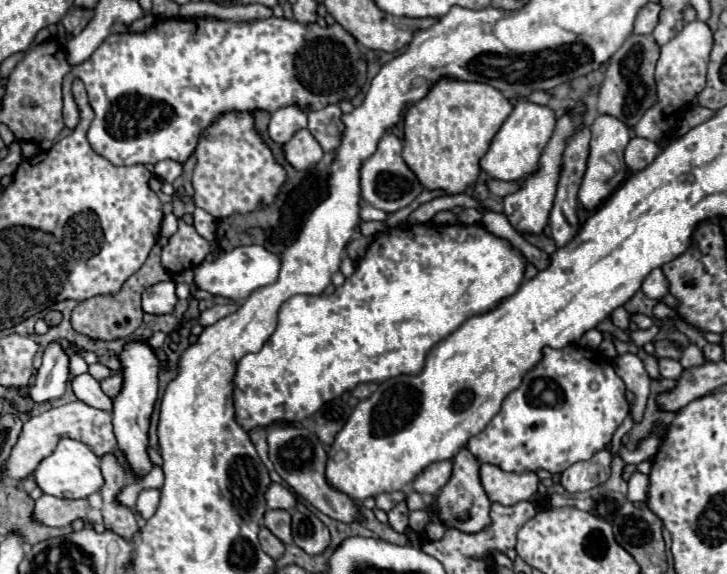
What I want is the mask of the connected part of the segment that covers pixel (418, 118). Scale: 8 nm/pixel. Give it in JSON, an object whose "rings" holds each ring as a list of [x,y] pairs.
{"rings":[[[439,80],[421,102],[405,114],[403,160],[415,172],[425,190],[461,194],[471,188],[479,174],[479,160],[513,106],[489,84],[465,84],[461,80]]]}

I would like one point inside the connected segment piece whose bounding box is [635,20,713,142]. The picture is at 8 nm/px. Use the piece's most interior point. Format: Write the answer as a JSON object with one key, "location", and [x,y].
{"location":[680,73]}

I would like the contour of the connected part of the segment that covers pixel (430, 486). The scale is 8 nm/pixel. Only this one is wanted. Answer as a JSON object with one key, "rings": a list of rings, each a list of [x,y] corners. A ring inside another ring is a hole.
{"rings":[[[443,460],[443,462],[435,462],[429,468],[425,468],[413,482],[413,488],[419,494],[427,494],[433,496],[437,494],[451,478],[451,470],[453,470],[453,462],[451,460]]]}

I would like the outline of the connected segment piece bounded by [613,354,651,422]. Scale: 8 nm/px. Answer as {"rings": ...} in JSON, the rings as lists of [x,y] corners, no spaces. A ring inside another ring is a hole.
{"rings":[[[623,354],[613,360],[613,368],[617,376],[625,382],[627,390],[635,394],[635,404],[631,408],[633,420],[639,422],[643,418],[643,408],[650,395],[651,378],[645,372],[645,366],[637,354]]]}

